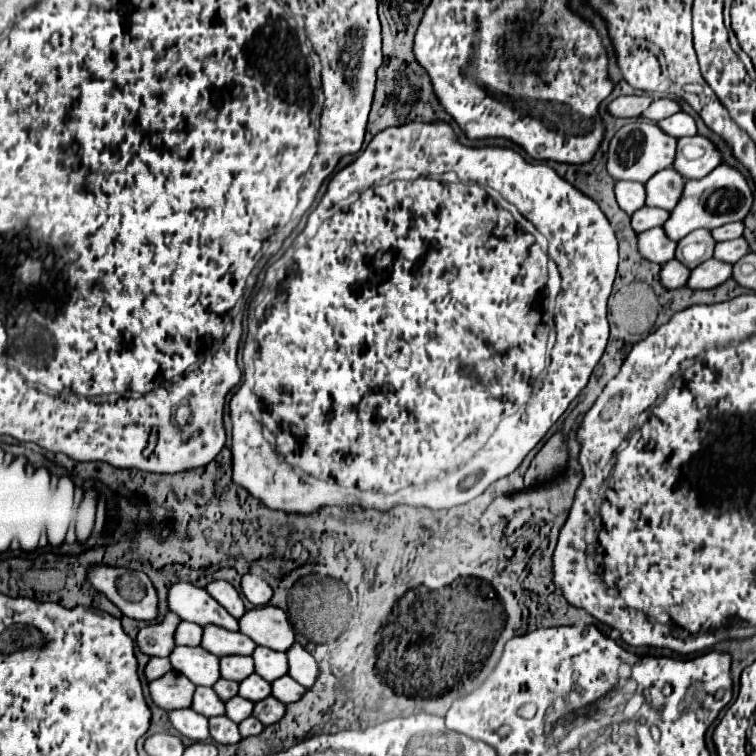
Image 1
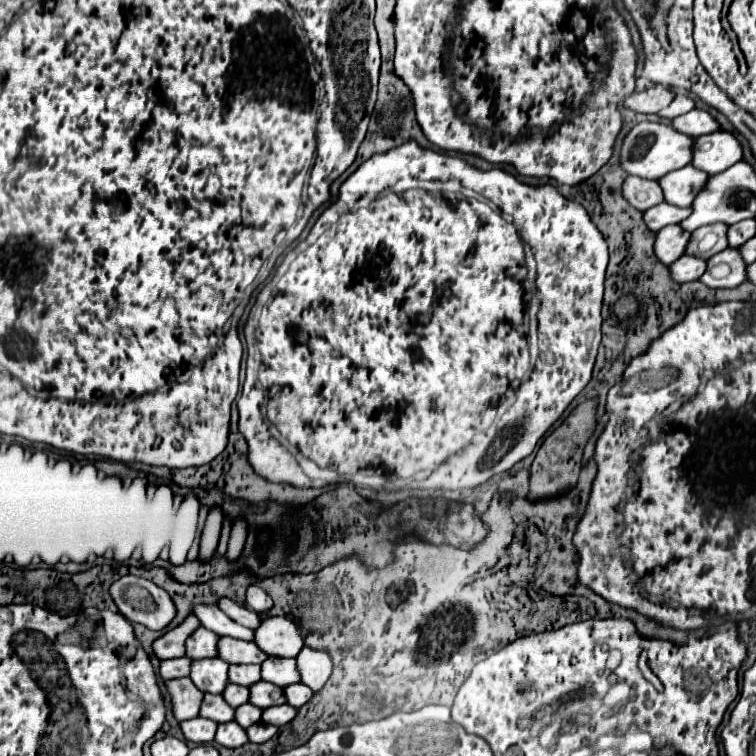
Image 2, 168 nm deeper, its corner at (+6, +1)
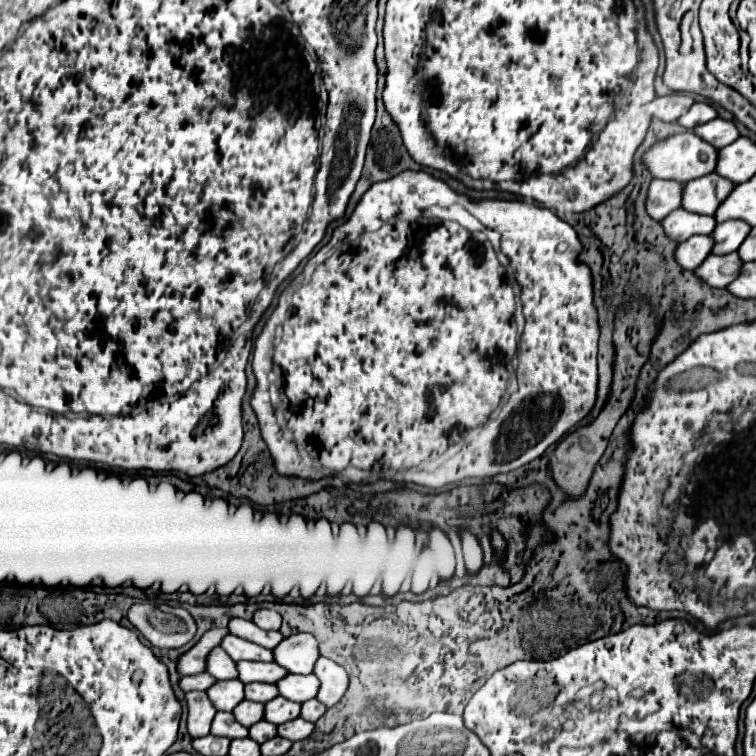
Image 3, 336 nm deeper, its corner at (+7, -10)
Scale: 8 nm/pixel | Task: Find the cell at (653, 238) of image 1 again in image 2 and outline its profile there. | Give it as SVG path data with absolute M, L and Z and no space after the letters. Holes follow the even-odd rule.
M668 225L660 231L656 231L656 241L654 241L654 251L660 263L670 265L674 263L678 257L684 255L686 243L688 243L690 233L680 229L678 225Z

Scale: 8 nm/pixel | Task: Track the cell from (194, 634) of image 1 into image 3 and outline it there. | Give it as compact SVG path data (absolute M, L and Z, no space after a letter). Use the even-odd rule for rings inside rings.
M215 648L207 656L207 672L213 674L217 680L233 680L239 678L239 672L235 668L235 660L223 652L223 648Z

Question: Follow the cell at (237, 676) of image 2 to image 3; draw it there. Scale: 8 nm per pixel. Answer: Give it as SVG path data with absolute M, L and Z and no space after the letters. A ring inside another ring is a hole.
M251 682L245 684L245 698L253 702L267 702L279 696L279 690L275 684L263 684L263 682Z

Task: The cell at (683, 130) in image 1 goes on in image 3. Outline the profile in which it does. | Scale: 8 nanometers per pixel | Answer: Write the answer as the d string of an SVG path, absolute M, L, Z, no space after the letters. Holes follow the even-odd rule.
M715 118L707 124L701 124L701 126L693 128L693 132L697 136L701 136L703 140L707 140L709 144L713 144L715 148L723 148L741 136L737 126L731 120L723 120L723 118Z

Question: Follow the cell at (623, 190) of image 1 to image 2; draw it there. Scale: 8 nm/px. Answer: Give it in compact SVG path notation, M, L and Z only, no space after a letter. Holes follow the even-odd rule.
M626 177L622 183L622 193L624 193L624 199L638 211L646 211L662 203L658 181L650 181L642 177Z

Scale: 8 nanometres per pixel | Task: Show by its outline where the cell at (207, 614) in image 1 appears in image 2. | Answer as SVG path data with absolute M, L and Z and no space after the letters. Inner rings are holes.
M198 603L192 607L192 615L198 617L200 625L214 631L216 635L228 635L234 639L244 639L244 641L252 641L252 629L238 625L236 621L228 619L216 605L206 605L206 603Z

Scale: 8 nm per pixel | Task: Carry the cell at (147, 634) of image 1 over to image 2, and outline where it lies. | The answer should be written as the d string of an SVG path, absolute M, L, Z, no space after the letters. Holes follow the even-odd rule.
M188 615L178 627L168 629L162 637L154 639L152 649L154 655L158 659L174 659L174 657L182 657L184 655L184 641L186 637L198 627L198 619L194 615Z

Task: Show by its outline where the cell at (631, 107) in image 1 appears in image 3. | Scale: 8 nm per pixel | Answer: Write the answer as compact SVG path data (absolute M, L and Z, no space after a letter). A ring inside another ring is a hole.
M669 94L655 98L651 104L647 104L647 110L663 122L675 122L679 116L683 116L683 112L691 108L691 104L695 104L691 94Z

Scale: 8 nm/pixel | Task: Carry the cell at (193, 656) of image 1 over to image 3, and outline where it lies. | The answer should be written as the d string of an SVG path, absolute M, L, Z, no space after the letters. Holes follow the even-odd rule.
M219 680L207 690L207 694L217 710L231 712L245 698L243 688L245 684L241 680Z

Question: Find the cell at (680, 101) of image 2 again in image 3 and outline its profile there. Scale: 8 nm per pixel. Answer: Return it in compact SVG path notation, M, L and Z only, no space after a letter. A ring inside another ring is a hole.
M695 102L687 114L683 114L677 122L685 128L695 128L699 124L705 124L709 120L717 118L717 110L707 102Z

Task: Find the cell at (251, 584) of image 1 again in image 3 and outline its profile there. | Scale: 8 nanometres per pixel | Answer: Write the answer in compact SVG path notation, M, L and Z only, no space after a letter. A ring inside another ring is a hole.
M257 610L253 616L253 622L261 628L261 630L279 630L281 628L281 614L277 614L275 610Z

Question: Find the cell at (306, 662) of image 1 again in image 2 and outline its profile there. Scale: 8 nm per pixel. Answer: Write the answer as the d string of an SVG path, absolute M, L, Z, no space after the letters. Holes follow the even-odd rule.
M304 647L296 657L296 667L302 683L312 691L320 691L332 673L332 661L324 651Z

